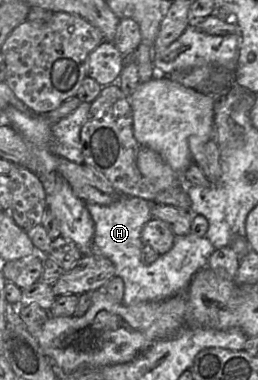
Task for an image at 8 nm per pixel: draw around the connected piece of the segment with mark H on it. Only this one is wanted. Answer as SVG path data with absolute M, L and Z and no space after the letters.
M119 194L117 199L110 205L86 203L87 209L94 222L94 236L91 244L91 253L108 258L115 266L115 276L124 281L125 290L122 303L127 306L141 302L159 302L185 292L193 276L208 265L208 259L215 247L205 237L199 237L193 233L179 236L175 235L172 248L165 254L159 254L152 264L145 264L141 258L143 242L141 232L144 225L152 218L151 209L155 202L140 197L125 196Z

